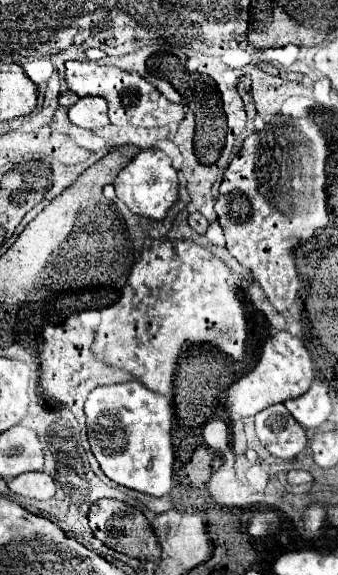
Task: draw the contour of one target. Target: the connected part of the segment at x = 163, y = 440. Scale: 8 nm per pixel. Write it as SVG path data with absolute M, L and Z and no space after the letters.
M129 381L97 387L85 403L87 437L101 471L117 485L151 497L167 495L173 485L173 396L166 398L171 403L163 395L149 391L143 383Z

